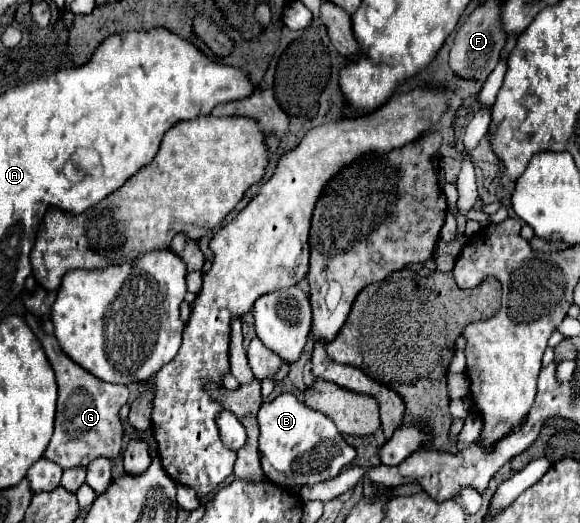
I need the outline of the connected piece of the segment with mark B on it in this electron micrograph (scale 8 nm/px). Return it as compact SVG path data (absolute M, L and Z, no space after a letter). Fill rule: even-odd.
M283 393L261 405L259 427L259 455L273 465L275 473L271 479L281 485L285 485L285 479L289 485L299 487L329 481L357 457L355 447L343 439L329 417L325 417L321 411L309 409L305 403L299 403L291 393Z

